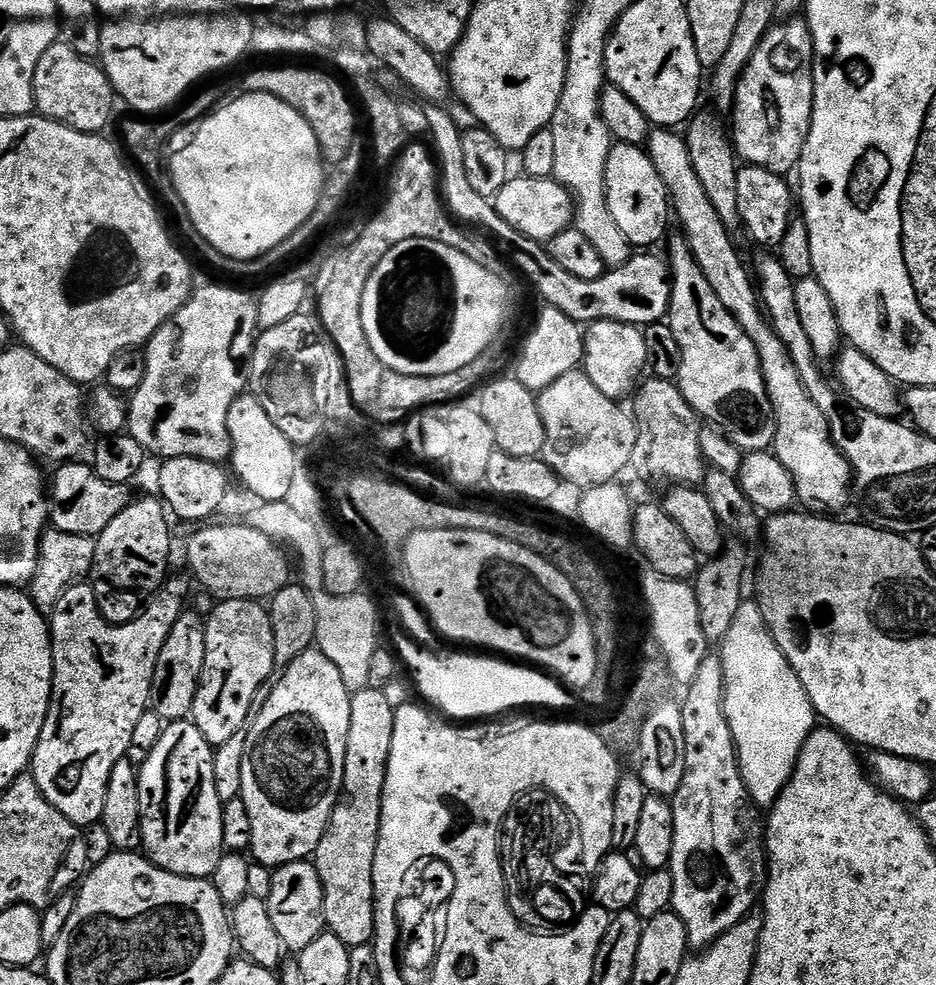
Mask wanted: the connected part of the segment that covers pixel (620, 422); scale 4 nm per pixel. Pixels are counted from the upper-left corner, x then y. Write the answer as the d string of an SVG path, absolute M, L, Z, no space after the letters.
M587 372L562 374L539 393L538 403L548 435L542 458L557 477L568 475L580 480L585 476L592 480L588 482L612 482L628 463L633 463L638 435L635 415L603 393Z

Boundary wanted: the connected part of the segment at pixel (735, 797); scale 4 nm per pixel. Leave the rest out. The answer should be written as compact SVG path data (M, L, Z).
M719 655L707 656L701 659L698 666L698 672L694 674L692 683L687 685L686 692L688 697L682 700L682 711L684 713L684 777L680 783L680 788L674 793L673 820L672 820L672 850L670 853L670 871L674 878L674 898L672 899L671 911L677 912L682 918L682 922L688 931L688 946L692 950L703 950L722 934L726 934L733 926L740 923L757 907L761 899L764 886L768 882L768 866L770 857L766 851L766 820L762 815L761 809L755 800L752 799L748 791L748 784L743 778L743 772L740 769L739 754L736 749L734 734L727 722L727 715L724 713L724 661Z

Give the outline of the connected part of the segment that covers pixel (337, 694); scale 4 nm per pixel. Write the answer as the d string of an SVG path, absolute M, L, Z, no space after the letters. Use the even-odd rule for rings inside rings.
M319 650L304 652L288 669L284 672L284 677L280 681L275 681L276 689L268 696L268 701L264 705L259 705L250 728L256 731L256 752L254 751L254 768L258 773L258 780L264 783L264 788L276 799L277 808L273 810L272 817L268 820L268 829L264 832L264 837L257 839L251 845L250 852L253 852L269 870L275 870L285 864L293 864L299 860L308 860L311 852L323 845L324 834L328 831L328 824L332 820L332 812L336 809L336 803L340 801L340 793L344 791L344 771L346 770L346 758L348 757L348 735L352 729L352 698L353 693L349 692L346 682L342 682L342 674L338 674L338 666L326 658Z

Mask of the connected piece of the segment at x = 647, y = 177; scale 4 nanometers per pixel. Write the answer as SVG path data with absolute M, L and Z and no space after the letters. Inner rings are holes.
M619 142L613 143L610 154L606 158L606 170L604 171L604 191L608 197L608 210L610 213L615 213L613 221L620 221L620 232L628 232L628 236L632 236L633 239L630 244L633 244L635 240L640 240L639 249L648 250L651 249L651 244L656 244L664 236L664 231L668 228L668 216L670 220L670 201L668 199L668 188L664 185L662 180L662 174L658 174L658 166L649 158L647 151L639 144L621 144Z

